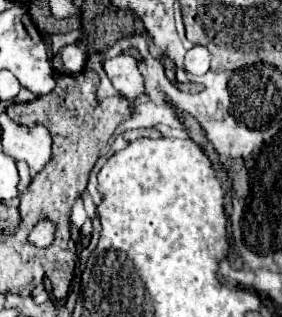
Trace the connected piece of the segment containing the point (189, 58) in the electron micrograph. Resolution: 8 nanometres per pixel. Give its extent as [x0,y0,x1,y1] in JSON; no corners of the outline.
[184,46,210,74]

